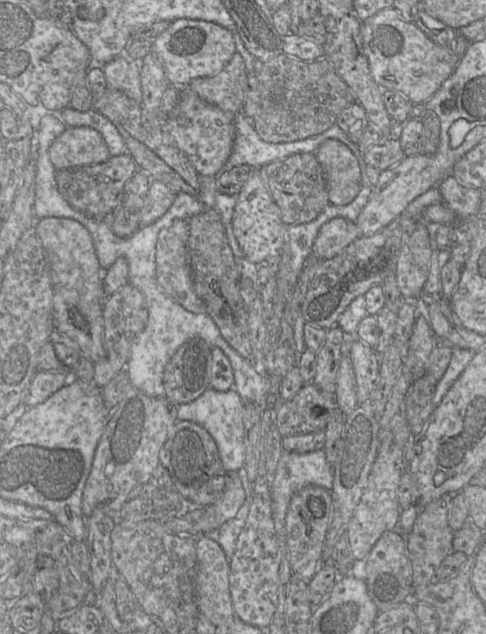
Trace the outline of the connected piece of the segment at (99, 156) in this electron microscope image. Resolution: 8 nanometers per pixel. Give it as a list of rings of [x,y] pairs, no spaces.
[[[86,126],[68,127],[52,143],[49,155],[57,170],[99,164],[111,157],[102,135]]]

